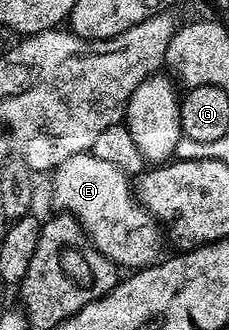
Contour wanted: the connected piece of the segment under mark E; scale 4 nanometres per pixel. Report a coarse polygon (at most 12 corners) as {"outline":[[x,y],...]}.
{"outline":[[91,152],[50,179],[57,209],[107,260],[161,259],[161,225],[133,181]]}

